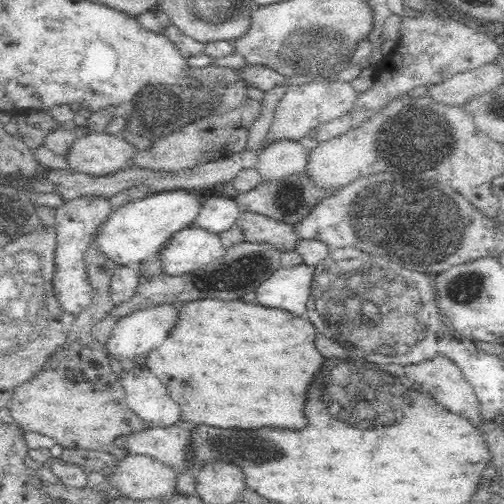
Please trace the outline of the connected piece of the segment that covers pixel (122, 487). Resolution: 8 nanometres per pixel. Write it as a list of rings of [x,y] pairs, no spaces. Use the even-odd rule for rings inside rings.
[[[129,454],[119,459],[115,471],[106,481],[126,498],[163,499],[177,492],[178,472],[164,463],[144,455]]]

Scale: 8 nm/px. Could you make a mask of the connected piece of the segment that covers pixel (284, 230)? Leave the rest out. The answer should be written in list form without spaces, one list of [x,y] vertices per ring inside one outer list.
[[[243,209],[238,216],[236,225],[219,235],[226,249],[242,242],[268,243],[282,252],[294,249],[300,240],[294,225]]]

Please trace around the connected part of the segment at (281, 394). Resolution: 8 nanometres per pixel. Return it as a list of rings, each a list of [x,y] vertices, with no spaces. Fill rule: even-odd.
[[[195,296],[183,306],[182,313],[179,323],[175,324],[164,344],[142,359],[180,406],[181,421],[216,429],[249,431],[280,428],[302,430],[309,425],[304,406],[308,398],[306,390],[326,367],[326,358],[315,345],[318,332],[314,323],[306,316],[294,315],[282,308],[266,308],[256,302],[247,303],[241,298],[227,301]]]

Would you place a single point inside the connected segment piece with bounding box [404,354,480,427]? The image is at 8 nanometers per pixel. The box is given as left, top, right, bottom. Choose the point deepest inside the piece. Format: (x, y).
(439, 376)

